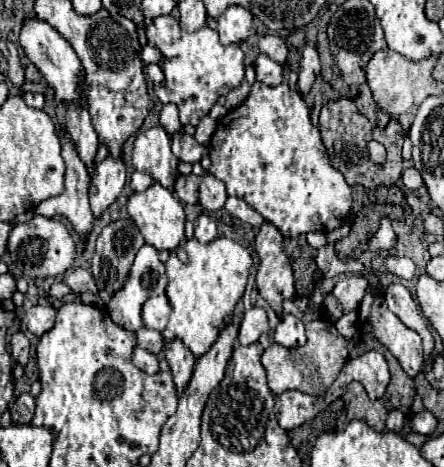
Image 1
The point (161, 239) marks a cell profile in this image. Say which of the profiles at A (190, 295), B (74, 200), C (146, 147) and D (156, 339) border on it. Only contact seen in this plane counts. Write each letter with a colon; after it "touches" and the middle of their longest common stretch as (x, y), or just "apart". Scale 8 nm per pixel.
A: touches (178, 253)
B: apart
C: touches (161, 185)
D: apart

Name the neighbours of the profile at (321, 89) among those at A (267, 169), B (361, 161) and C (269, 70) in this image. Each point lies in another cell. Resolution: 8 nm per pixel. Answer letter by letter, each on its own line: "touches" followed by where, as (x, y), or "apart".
A: touches (309, 114)
B: touches (321, 110)
C: apart

